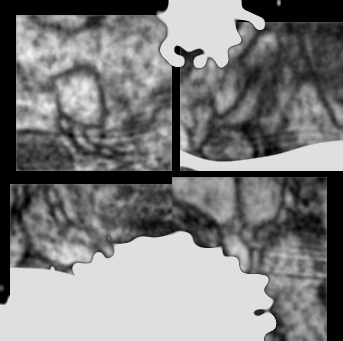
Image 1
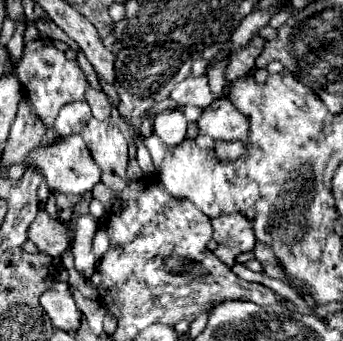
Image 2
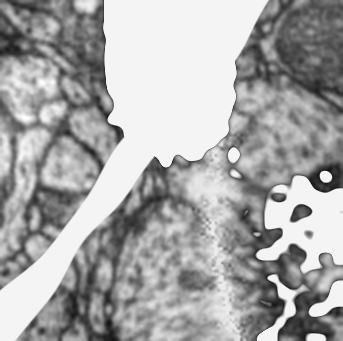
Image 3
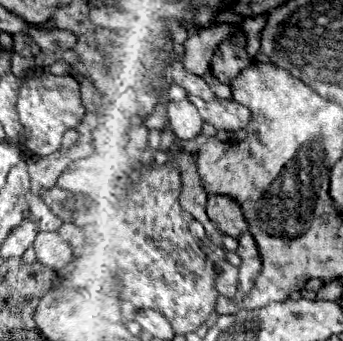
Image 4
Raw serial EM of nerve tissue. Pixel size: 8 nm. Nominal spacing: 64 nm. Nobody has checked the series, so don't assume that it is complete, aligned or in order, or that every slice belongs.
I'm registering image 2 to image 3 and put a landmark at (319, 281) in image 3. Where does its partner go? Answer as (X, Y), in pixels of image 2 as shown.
(310, 283)

